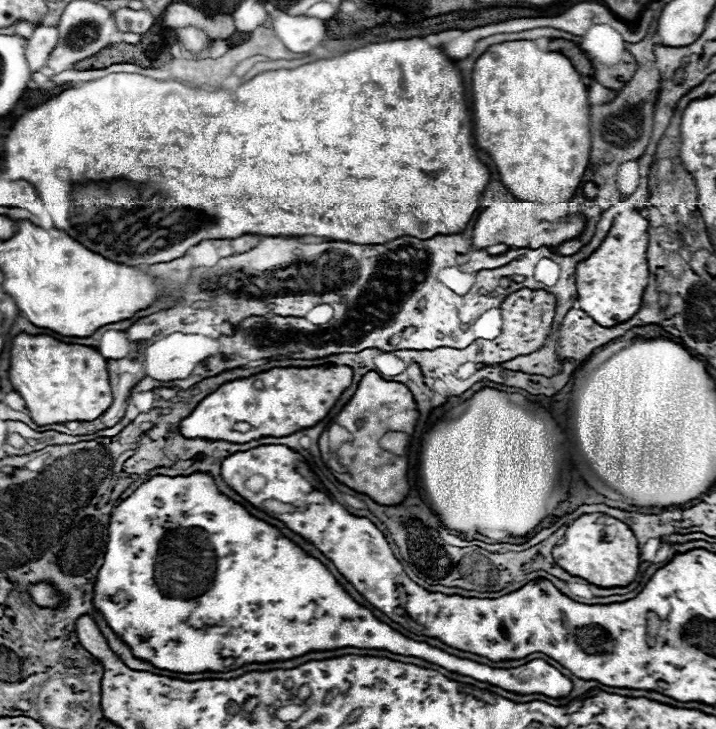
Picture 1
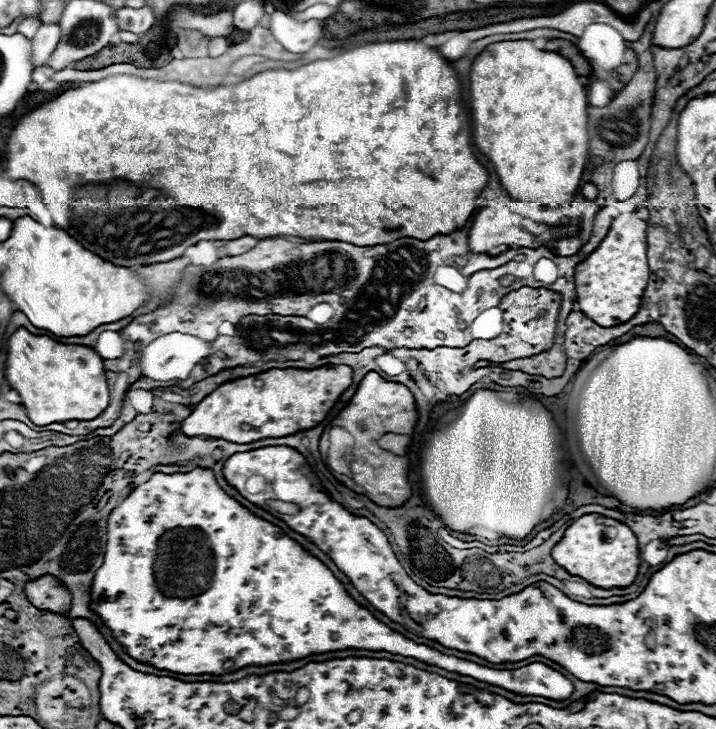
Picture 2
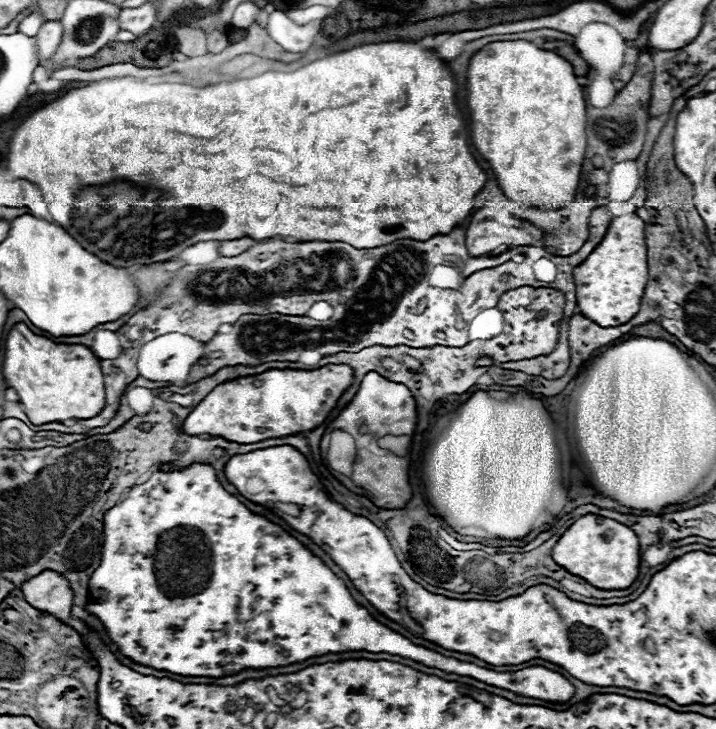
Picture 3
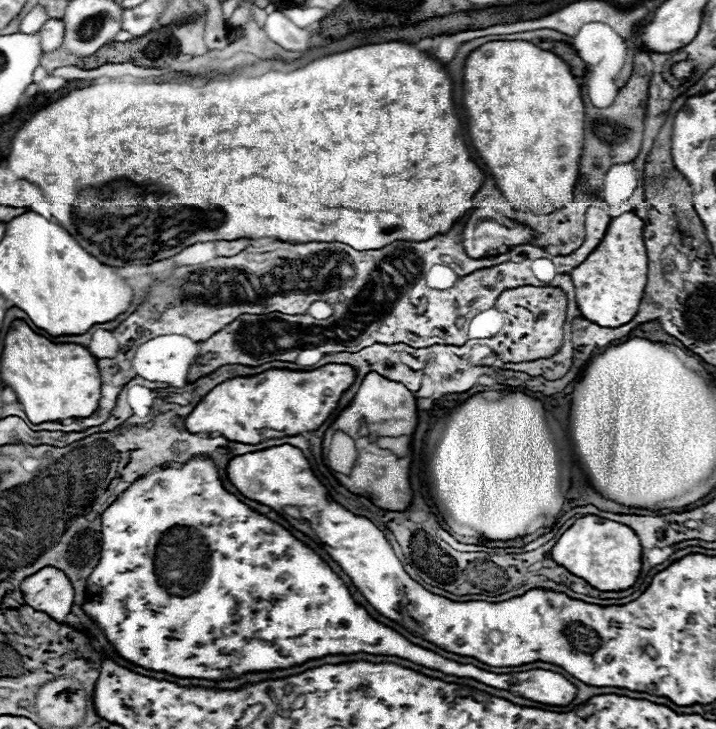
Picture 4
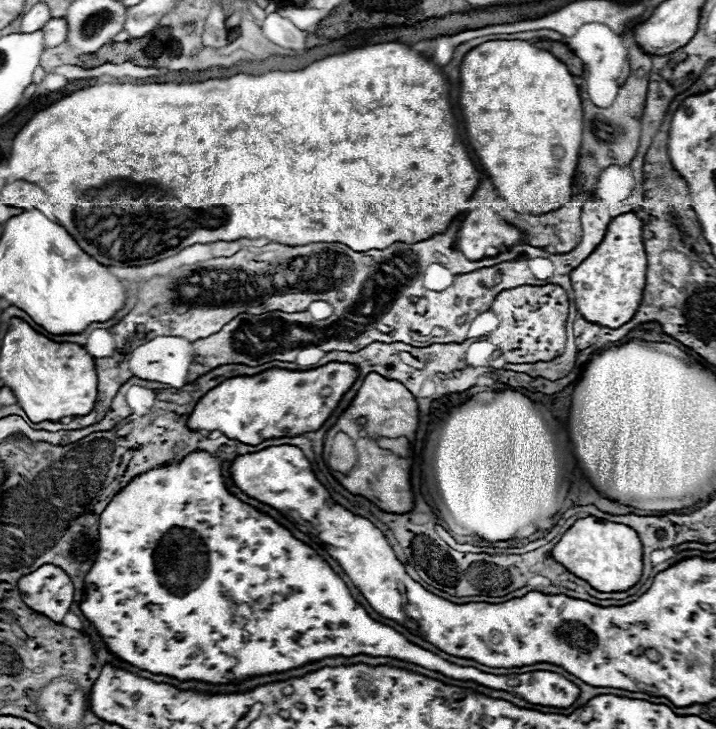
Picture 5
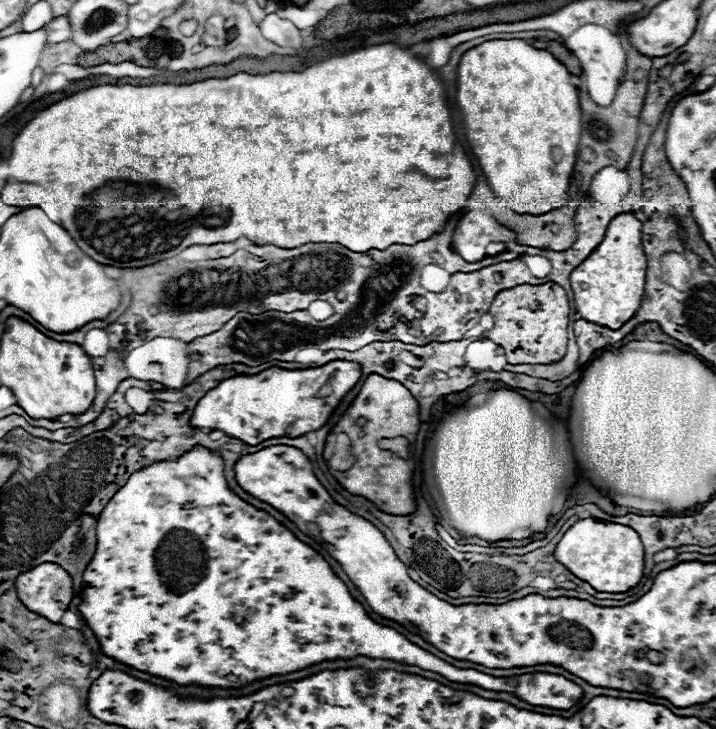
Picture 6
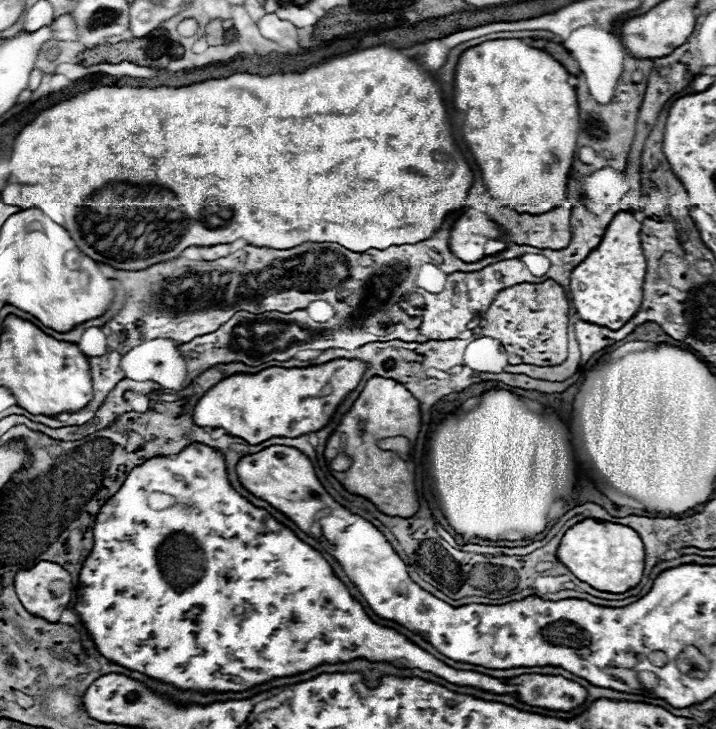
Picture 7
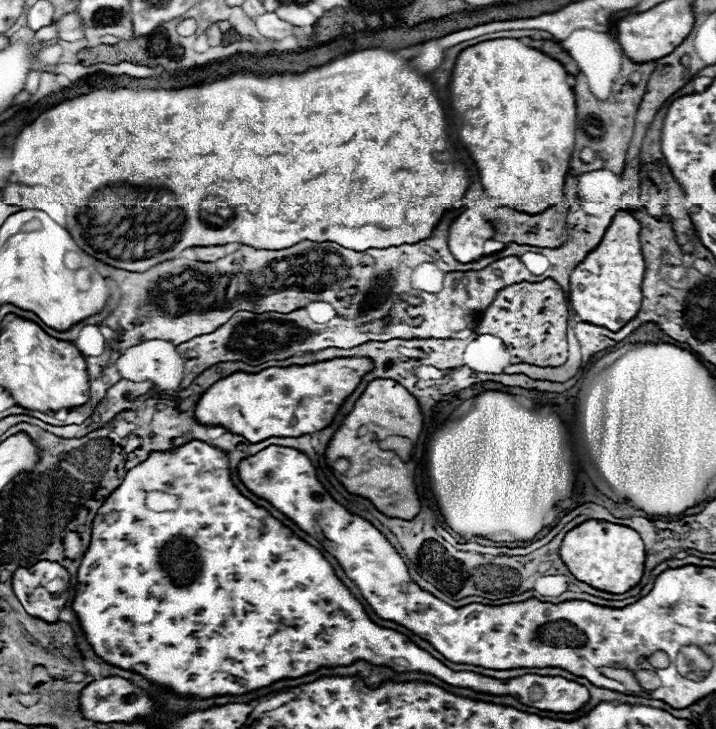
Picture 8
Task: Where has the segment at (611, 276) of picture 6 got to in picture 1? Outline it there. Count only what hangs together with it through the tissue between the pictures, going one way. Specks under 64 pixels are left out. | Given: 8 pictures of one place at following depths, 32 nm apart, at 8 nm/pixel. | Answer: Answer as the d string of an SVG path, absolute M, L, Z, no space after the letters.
M636 210L622 212L620 216L614 218L614 224L592 256L582 260L576 266L576 286L578 286L578 308L582 308L596 324L604 324L606 328L612 324L620 324L624 320L630 320L642 304L642 294L648 286L648 262L646 262L646 248L648 248L648 220L642 218Z

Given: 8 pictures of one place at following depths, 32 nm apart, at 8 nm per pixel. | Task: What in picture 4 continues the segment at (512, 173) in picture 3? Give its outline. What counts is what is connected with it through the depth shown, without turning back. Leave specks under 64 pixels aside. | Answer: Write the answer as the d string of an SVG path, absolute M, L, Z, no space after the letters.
M498 40L476 48L464 66L464 108L472 146L494 174L502 196L524 210L552 212L572 202L584 152L584 100L570 66L554 52L540 50L526 40Z

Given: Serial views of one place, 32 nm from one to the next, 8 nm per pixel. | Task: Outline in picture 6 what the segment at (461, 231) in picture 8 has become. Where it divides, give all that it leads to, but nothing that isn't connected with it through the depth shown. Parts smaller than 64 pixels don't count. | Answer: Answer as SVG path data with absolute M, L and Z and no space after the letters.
M468 210L454 232L454 250L468 262L484 258L484 248L490 242L516 242L516 232L500 224L488 210Z

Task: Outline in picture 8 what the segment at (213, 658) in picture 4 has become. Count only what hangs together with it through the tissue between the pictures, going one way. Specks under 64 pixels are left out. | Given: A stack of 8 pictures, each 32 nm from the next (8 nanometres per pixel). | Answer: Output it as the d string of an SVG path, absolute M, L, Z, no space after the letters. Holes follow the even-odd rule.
M192 440L176 452L156 452L132 468L120 488L102 504L92 524L90 548L78 570L72 610L94 652L108 664L136 670L150 682L168 686L176 694L196 694L200 698L244 694L282 678L304 676L320 666L348 666L354 660L366 660L398 672L428 672L452 686L496 696L514 696L522 704L540 710L574 712L588 702L588 690L562 676L524 674L508 682L476 672L446 670L448 666L418 648L404 634L374 624L362 604L338 580L320 550L300 540L264 508L244 498L228 474L226 452ZM152 490L174 494L180 506L164 512L150 510L146 496Z

